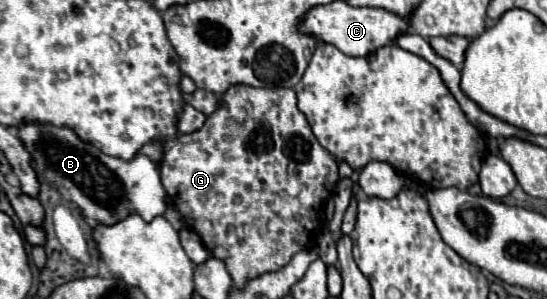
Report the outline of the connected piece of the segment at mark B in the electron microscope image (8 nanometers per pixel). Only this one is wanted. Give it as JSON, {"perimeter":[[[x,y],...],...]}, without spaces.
{"perimeter":[[[22,121],[16,129],[18,139],[32,157],[32,165],[38,175],[42,175],[50,185],[60,185],[66,189],[72,203],[76,203],[86,217],[112,225],[124,219],[128,213],[136,211],[144,221],[152,221],[156,215],[166,211],[166,191],[160,183],[158,165],[146,155],[136,155],[130,161],[120,157],[110,157],[96,149],[94,145],[78,139],[72,129],[56,125],[38,125]]]}

